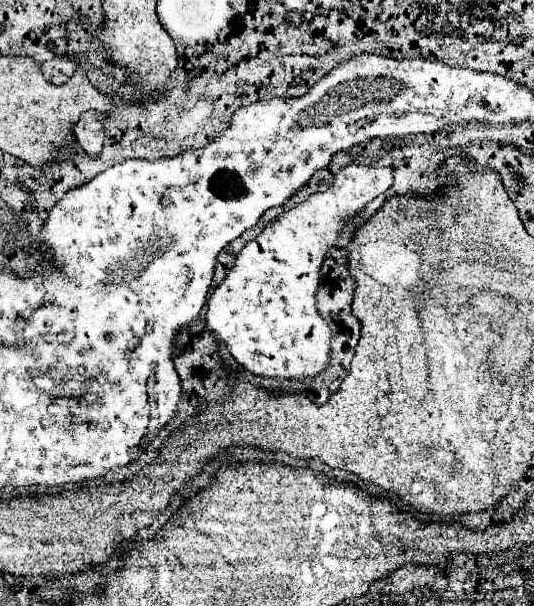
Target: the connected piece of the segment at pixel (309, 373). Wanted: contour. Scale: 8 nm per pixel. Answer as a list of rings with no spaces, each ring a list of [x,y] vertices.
[[[348,165],[330,189],[310,195],[244,245],[234,267],[212,291],[206,311],[206,327],[228,347],[238,365],[258,377],[280,381],[316,377],[330,365],[332,331],[314,305],[320,267],[344,223],[390,185],[388,167]]]

